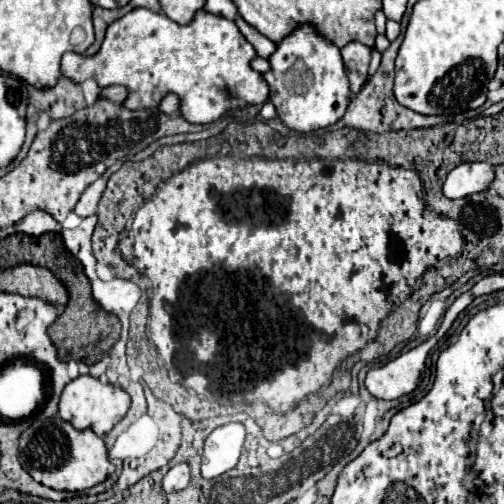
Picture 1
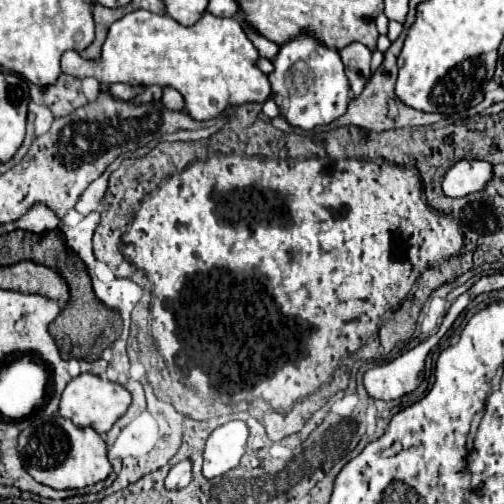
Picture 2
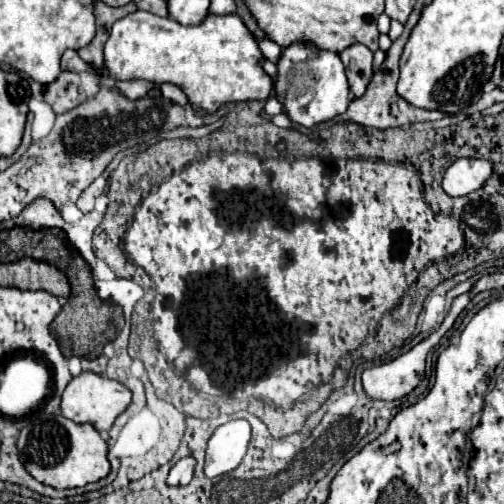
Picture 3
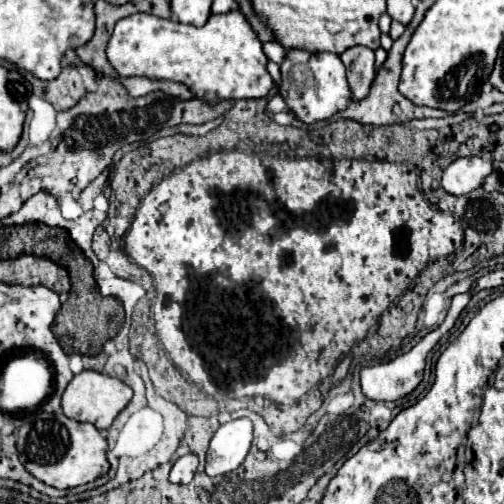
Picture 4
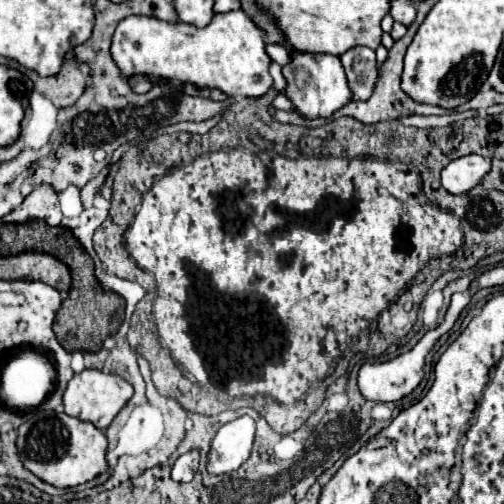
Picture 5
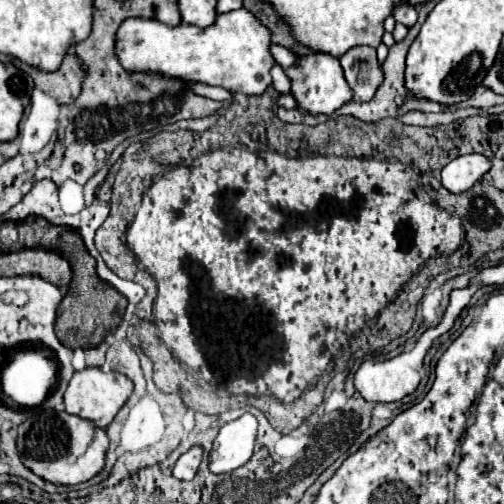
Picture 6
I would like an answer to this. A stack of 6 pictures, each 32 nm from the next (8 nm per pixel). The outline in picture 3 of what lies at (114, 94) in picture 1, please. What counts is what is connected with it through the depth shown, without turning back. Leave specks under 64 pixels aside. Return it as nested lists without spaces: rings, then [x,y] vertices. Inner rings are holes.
[[[126,80],[126,82],[116,82],[116,90],[122,94],[122,96],[126,96],[126,98],[130,98],[130,100],[138,100],[138,98],[142,98],[142,96],[146,96],[146,92],[150,90],[150,88],[154,88],[156,84],[150,84],[150,82],[144,82],[144,80]]]

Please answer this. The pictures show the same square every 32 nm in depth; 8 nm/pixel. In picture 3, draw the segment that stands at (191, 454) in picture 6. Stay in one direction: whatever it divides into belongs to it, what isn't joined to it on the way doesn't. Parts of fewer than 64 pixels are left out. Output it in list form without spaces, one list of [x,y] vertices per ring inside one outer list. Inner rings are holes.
[[[186,456],[186,458],[178,460],[178,462],[172,466],[166,484],[168,484],[168,486],[186,486],[186,484],[192,480],[194,464],[196,464],[196,462],[194,462],[192,456]]]

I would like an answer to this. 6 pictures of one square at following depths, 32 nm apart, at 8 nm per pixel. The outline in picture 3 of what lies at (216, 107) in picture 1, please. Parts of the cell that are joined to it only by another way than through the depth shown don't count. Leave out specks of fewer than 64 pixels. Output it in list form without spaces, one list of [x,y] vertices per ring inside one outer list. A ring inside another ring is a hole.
[[[132,12],[118,20],[108,36],[108,42],[104,44],[104,66],[96,68],[82,58],[78,58],[76,50],[68,50],[62,56],[62,70],[68,72],[92,72],[100,78],[110,80],[146,80],[152,84],[164,84],[170,82],[178,86],[186,96],[188,104],[192,106],[196,116],[208,116],[214,114],[218,108],[222,108],[228,102],[248,102],[248,100],[266,100],[272,92],[272,78],[264,74],[262,70],[262,52],[254,40],[254,36],[248,32],[244,22],[238,18],[238,14],[232,16],[214,16],[208,14],[198,26],[182,26],[172,18],[162,18],[152,12]]]

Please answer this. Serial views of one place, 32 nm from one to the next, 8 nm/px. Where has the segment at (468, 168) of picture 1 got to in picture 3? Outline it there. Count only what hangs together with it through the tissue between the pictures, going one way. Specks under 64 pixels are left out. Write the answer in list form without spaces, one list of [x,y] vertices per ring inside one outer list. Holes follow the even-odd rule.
[[[460,158],[444,174],[442,188],[448,196],[466,196],[484,186],[492,176],[492,164],[482,158]]]

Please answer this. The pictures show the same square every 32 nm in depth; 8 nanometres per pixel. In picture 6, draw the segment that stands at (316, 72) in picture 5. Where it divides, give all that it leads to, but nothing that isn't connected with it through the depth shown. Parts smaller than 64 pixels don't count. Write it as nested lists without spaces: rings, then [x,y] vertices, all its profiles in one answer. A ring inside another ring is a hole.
[[[306,54],[306,56],[298,56],[296,64],[284,70],[286,76],[290,78],[292,86],[290,86],[290,94],[294,96],[296,104],[300,110],[316,116],[316,114],[326,114],[330,116],[334,110],[338,110],[340,106],[344,106],[346,102],[352,100],[352,90],[346,84],[342,66],[338,62],[338,58],[330,56],[330,54]]]

